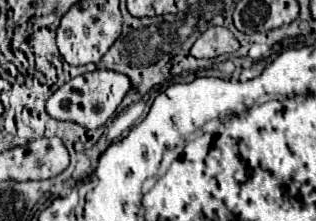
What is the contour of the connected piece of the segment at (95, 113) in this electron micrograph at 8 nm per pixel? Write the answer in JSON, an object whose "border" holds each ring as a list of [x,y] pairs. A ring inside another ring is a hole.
{"border":[[[97,69],[93,73],[83,73],[63,87],[59,87],[49,99],[47,99],[47,113],[61,121],[75,121],[87,129],[97,129],[107,123],[107,119],[113,117],[117,105],[123,101],[127,91],[131,89],[131,81],[127,75],[109,71],[109,69]]]}

